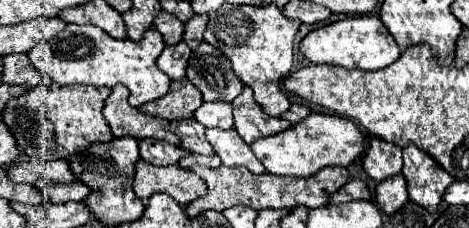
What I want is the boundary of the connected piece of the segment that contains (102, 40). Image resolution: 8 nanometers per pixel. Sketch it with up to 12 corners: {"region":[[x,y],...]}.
{"region":[[67,24],[27,56],[59,86],[123,84],[137,108],[167,94],[147,30],[115,40]]}

